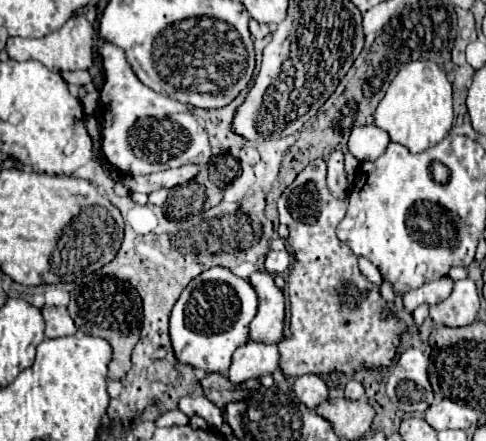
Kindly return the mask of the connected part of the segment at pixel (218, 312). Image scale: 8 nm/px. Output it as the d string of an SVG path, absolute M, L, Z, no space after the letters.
M214 266L196 276L180 294L178 302L172 308L170 314L170 340L172 348L176 354L176 360L180 364L188 364L192 368L200 368L204 372L218 372L218 374L228 374L232 352L238 346L244 346L248 342L248 326L252 318L256 316L258 310L258 296L252 284L236 274L232 274L230 268L224 266Z

